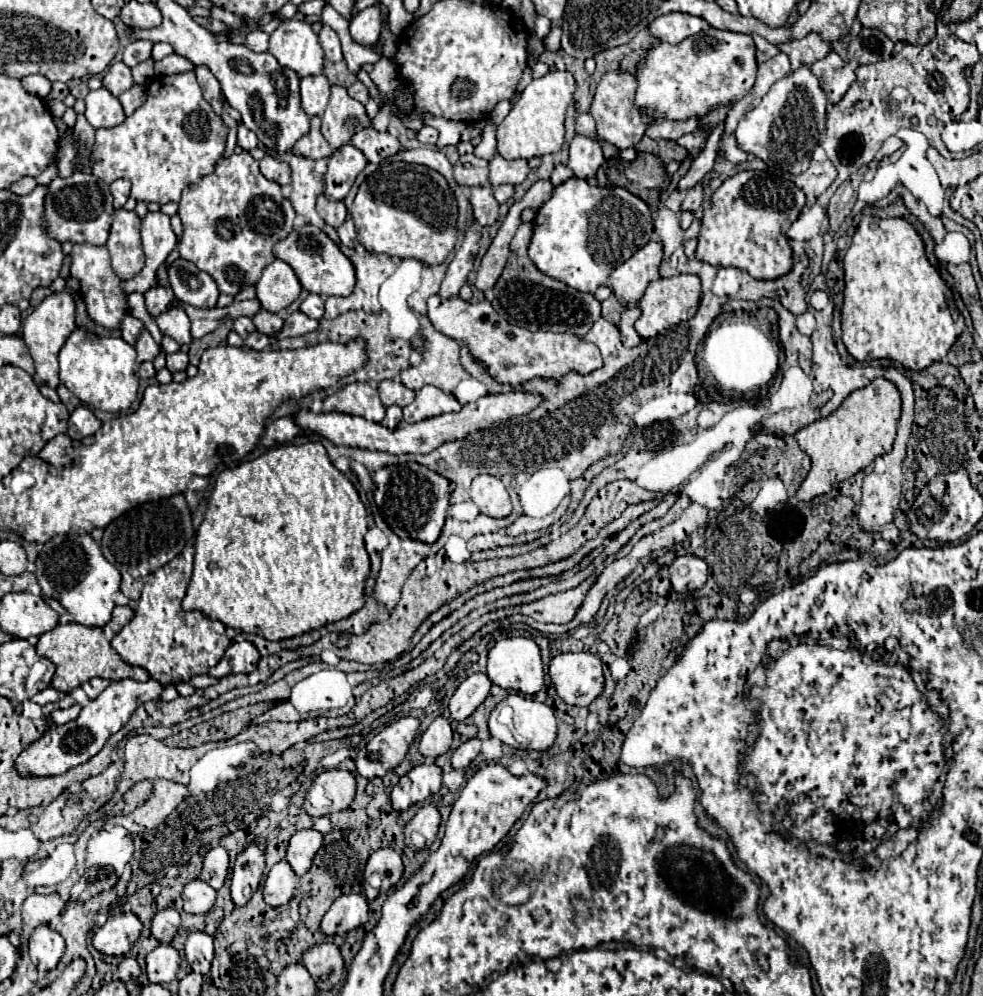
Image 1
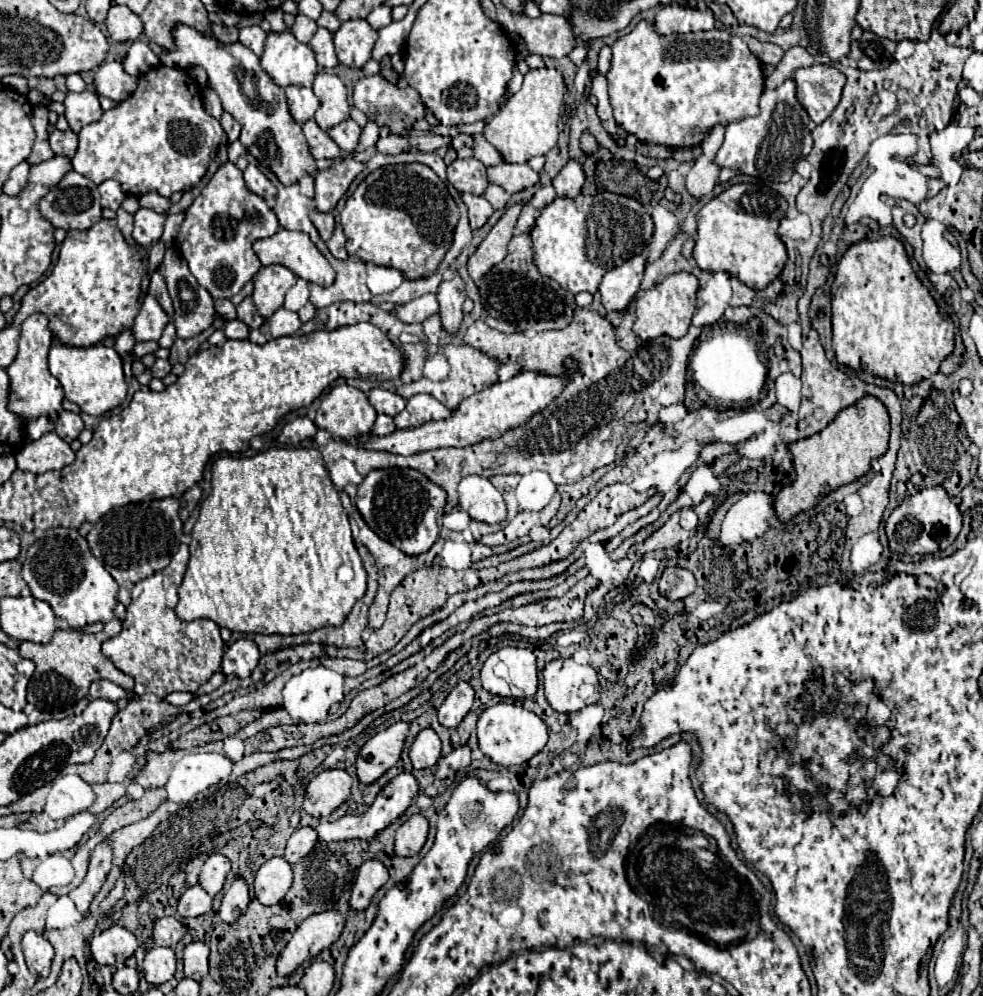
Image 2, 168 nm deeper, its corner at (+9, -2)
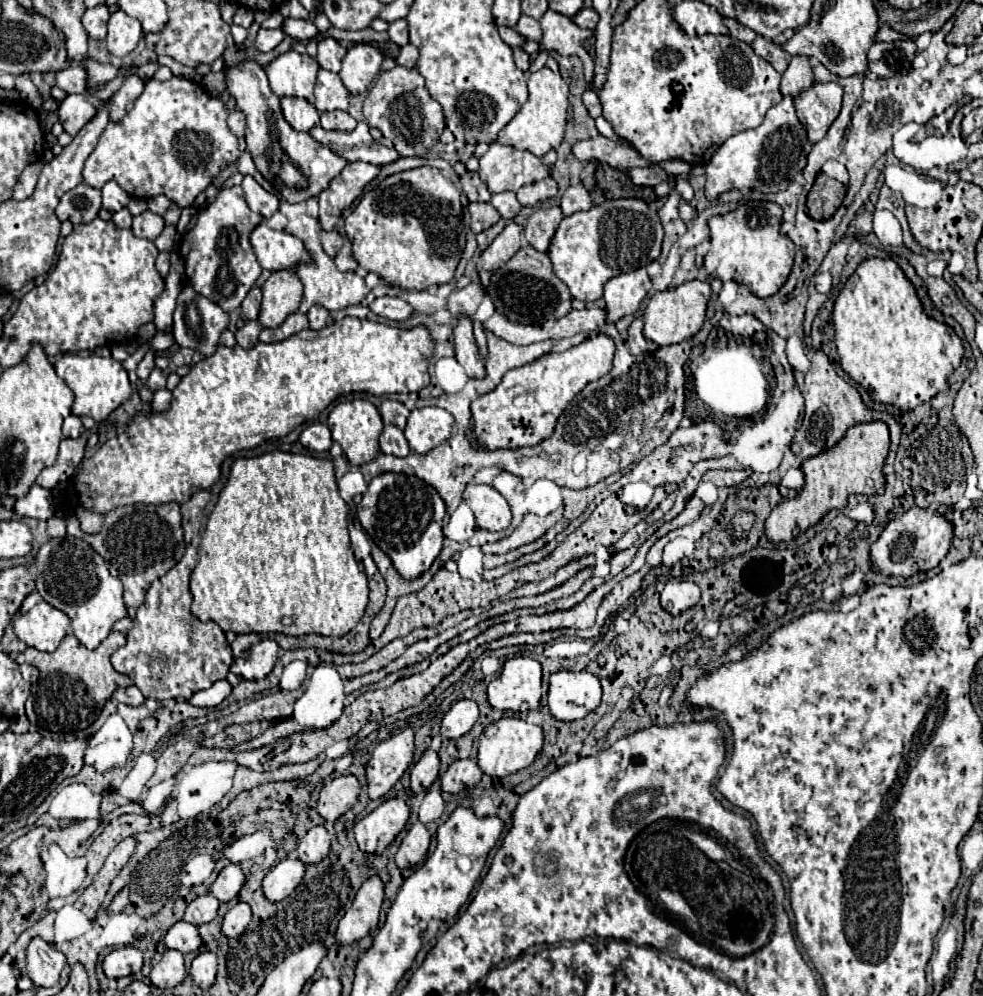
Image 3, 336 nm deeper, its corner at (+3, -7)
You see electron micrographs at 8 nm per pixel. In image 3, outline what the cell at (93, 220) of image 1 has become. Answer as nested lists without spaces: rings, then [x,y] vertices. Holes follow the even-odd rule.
[[[80,183],[78,187],[70,189],[68,193],[64,193],[60,197],[58,207],[56,207],[56,215],[60,221],[68,219],[74,225],[76,223],[88,223],[98,215],[100,207],[102,207],[100,191],[86,185],[86,183]]]

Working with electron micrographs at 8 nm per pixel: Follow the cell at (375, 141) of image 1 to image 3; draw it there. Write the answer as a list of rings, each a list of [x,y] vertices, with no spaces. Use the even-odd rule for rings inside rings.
[[[330,111],[330,113],[320,113],[320,125],[324,129],[338,129],[338,131],[352,131],[356,127],[356,121],[346,113],[346,111]]]

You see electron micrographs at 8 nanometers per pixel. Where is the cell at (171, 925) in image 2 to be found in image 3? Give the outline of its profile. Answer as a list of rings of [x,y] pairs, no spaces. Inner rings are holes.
[[[178,921],[166,933],[168,949],[176,949],[180,953],[190,953],[190,951],[198,951],[200,945],[202,945],[202,939],[198,935],[198,927],[190,925],[186,921]]]

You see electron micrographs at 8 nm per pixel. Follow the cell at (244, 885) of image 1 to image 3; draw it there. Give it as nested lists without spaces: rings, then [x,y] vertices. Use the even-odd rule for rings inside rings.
[[[236,903],[224,917],[224,923],[222,923],[222,933],[226,937],[240,937],[248,923],[250,923],[250,917],[252,917],[252,911],[250,911],[250,905],[248,903]]]

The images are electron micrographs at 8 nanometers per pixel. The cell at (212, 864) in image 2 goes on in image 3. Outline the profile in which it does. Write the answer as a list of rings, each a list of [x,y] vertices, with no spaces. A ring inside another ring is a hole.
[[[230,863],[230,865],[226,865],[226,867],[218,873],[218,877],[216,877],[214,885],[212,885],[212,895],[214,895],[218,901],[228,903],[228,901],[232,901],[232,899],[240,893],[244,881],[246,881],[246,877],[244,877],[242,869],[240,869],[238,865]]]

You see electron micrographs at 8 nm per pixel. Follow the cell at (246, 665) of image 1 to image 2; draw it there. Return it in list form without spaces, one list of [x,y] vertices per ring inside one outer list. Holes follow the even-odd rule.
[[[236,640],[228,650],[224,652],[220,672],[224,676],[236,676],[236,678],[250,678],[252,670],[256,668],[260,658],[260,652],[252,640]]]

